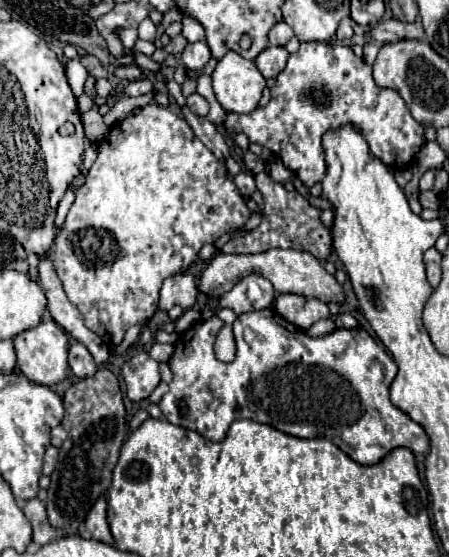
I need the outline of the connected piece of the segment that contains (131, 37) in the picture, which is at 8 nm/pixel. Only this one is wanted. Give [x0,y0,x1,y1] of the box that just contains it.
[119,28,137,52]

